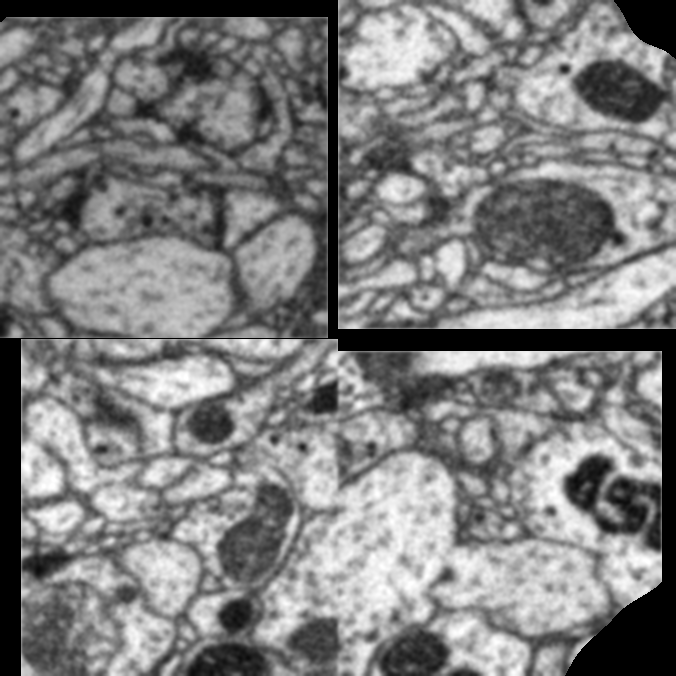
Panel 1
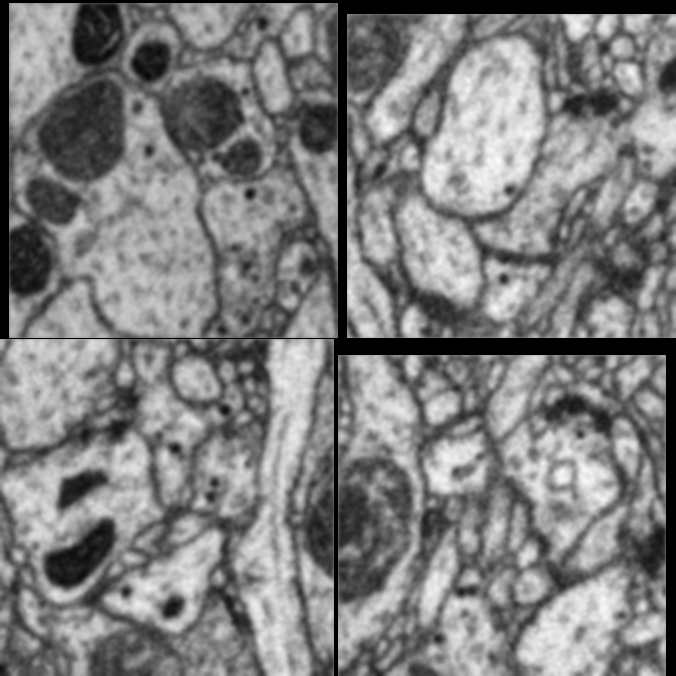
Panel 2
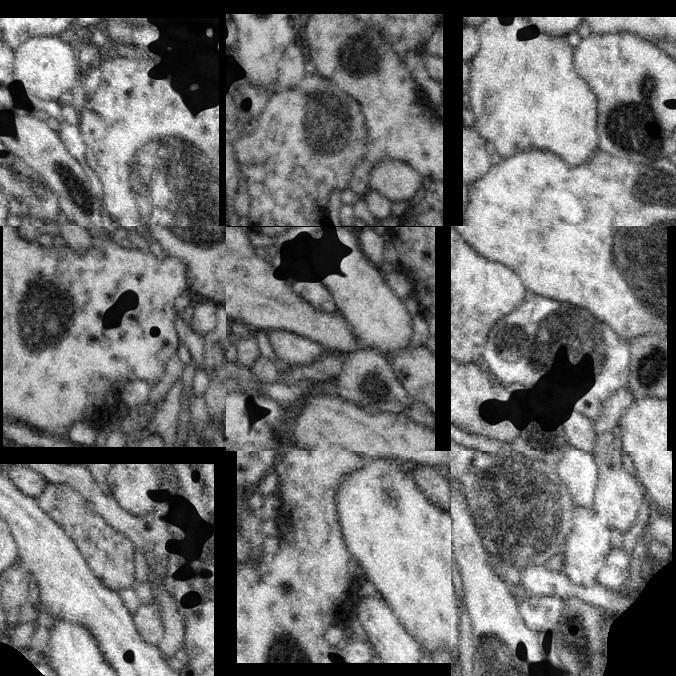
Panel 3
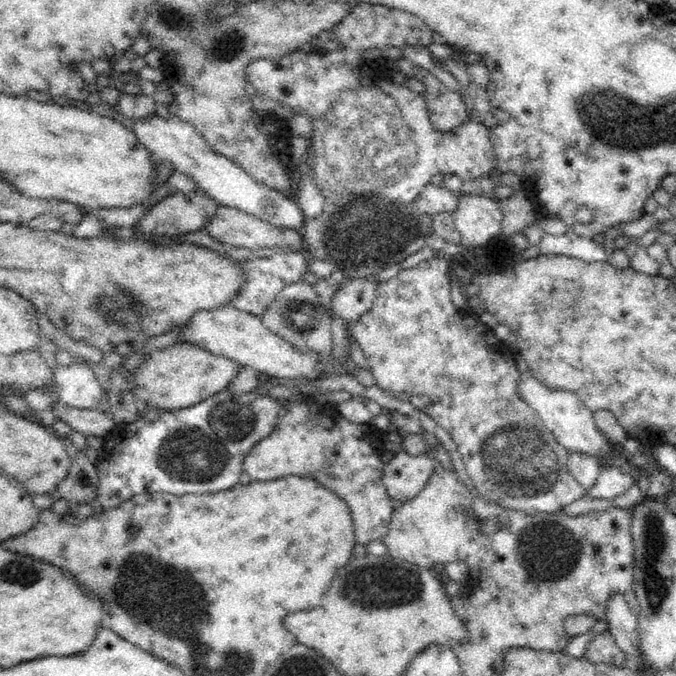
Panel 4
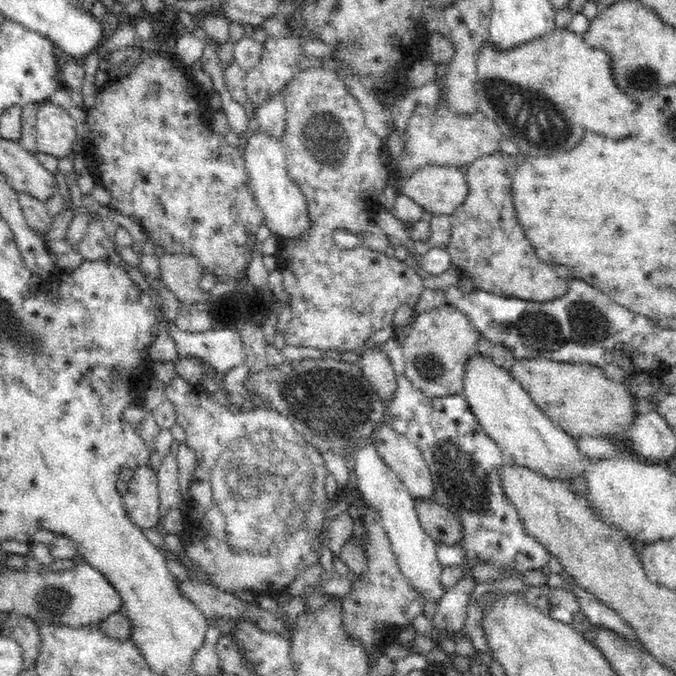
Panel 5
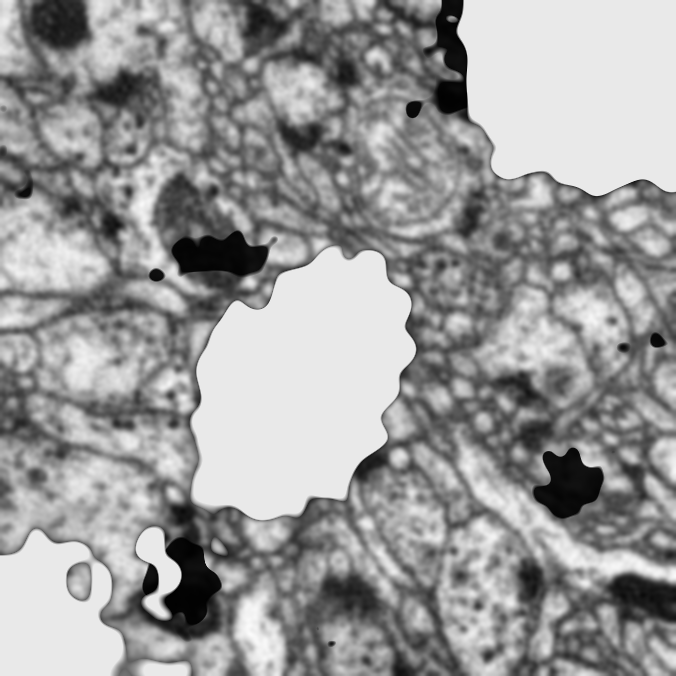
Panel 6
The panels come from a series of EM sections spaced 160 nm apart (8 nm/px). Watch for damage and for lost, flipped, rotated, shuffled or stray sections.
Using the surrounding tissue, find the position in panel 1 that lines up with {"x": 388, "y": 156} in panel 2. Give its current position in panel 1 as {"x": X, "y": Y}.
{"x": 204, "y": 360}

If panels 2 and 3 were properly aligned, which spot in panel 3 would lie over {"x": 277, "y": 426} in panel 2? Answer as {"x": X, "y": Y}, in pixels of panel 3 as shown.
{"x": 295, "y": 189}

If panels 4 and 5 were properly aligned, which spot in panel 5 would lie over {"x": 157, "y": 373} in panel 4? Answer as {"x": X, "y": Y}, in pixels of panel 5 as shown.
{"x": 573, "y": 410}

